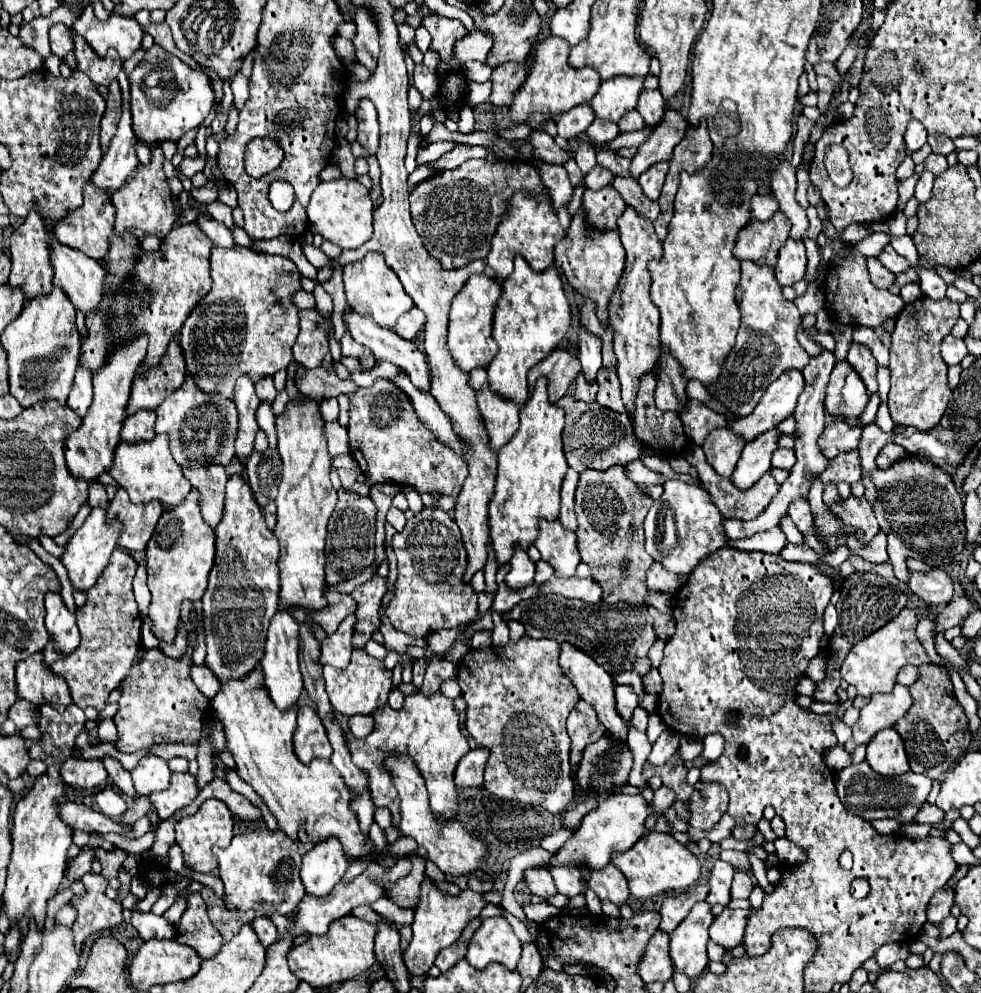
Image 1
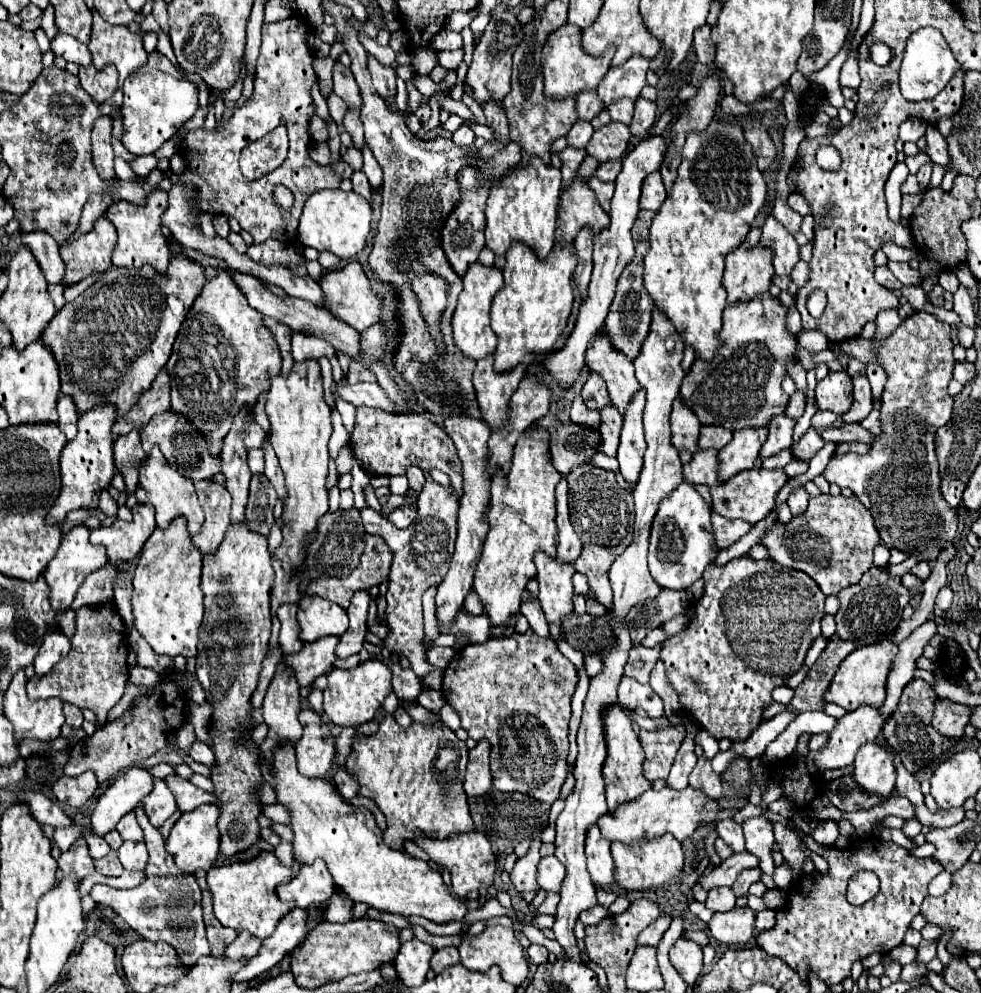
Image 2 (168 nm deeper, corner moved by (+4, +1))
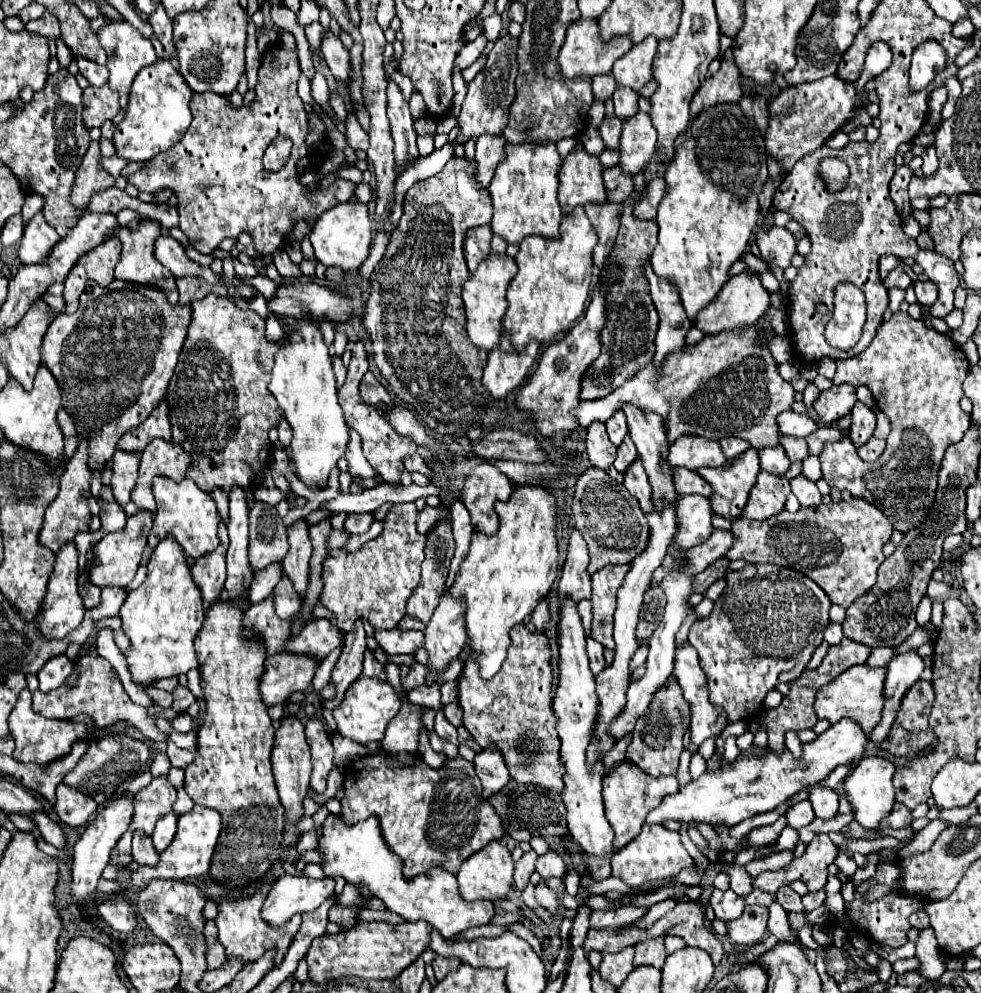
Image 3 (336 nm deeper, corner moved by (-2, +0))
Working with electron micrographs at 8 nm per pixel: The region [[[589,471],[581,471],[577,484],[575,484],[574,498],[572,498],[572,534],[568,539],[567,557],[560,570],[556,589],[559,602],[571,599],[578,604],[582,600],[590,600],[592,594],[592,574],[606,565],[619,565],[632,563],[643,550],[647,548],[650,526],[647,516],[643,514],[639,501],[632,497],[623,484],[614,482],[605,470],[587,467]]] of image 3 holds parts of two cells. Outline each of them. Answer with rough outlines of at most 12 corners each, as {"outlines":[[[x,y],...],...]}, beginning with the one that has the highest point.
{"outlines":[[[605,470],[581,471],[573,527],[594,574],[632,563],[650,526]],[[577,528],[556,589],[559,602],[590,600],[590,555]]]}

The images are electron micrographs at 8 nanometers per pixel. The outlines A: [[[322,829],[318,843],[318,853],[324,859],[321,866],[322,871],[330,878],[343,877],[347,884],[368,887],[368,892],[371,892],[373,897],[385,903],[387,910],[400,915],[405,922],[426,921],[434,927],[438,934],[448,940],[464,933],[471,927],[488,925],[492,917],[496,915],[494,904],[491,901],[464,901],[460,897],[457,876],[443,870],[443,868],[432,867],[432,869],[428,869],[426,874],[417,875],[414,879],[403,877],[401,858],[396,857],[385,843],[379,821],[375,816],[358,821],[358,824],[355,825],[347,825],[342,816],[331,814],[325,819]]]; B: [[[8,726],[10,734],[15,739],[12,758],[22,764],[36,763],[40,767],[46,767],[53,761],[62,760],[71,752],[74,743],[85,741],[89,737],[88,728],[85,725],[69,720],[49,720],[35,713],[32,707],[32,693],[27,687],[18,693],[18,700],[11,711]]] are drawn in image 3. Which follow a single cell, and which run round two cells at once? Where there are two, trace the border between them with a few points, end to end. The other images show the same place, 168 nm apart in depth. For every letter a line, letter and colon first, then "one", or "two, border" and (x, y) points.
A: one
B: one

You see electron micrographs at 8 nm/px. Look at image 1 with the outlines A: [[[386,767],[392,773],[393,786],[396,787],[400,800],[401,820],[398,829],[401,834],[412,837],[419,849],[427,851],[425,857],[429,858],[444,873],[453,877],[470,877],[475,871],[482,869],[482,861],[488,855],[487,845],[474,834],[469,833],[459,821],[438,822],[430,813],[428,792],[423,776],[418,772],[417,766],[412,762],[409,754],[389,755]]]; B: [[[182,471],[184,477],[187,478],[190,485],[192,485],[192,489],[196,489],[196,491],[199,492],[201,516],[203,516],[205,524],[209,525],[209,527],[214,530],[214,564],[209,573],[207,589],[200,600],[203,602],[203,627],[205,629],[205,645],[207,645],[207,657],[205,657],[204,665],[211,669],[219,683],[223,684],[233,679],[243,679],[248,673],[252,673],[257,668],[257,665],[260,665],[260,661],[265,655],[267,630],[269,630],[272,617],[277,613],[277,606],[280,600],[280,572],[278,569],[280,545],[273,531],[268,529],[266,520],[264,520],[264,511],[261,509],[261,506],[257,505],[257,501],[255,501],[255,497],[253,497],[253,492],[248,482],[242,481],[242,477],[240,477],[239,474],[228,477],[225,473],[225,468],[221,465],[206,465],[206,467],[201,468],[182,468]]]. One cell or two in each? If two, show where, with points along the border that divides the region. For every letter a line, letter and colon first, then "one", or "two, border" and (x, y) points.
A: one
B: two, border (228, 477), (225, 484), (223, 515), (214, 530)

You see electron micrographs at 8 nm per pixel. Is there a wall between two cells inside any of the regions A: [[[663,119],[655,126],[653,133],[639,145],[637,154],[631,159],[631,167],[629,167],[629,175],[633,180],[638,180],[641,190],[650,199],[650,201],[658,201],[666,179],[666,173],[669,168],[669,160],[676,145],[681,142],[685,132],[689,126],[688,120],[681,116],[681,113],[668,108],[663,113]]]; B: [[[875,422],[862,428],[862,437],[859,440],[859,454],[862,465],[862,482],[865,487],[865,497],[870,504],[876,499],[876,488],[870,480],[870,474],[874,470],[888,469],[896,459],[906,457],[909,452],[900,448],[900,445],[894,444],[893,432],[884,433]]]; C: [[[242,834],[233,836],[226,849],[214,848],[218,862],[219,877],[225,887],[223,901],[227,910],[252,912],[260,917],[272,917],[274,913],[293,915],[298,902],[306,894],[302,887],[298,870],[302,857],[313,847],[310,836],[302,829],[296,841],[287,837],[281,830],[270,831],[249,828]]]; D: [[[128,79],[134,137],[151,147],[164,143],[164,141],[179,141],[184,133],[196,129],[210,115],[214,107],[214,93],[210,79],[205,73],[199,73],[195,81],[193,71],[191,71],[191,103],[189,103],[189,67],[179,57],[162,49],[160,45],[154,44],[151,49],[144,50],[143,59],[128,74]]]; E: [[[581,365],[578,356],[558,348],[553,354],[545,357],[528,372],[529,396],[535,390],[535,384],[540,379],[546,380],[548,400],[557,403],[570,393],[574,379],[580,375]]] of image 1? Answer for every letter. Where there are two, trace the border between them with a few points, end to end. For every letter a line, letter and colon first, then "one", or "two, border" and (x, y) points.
A: two, border (667, 162), (665, 160), (656, 162), (647, 168), (638, 179)
B: two, border (891, 442), (888, 442), (877, 453), (875, 457), (877, 467)
C: one
D: one
E: one

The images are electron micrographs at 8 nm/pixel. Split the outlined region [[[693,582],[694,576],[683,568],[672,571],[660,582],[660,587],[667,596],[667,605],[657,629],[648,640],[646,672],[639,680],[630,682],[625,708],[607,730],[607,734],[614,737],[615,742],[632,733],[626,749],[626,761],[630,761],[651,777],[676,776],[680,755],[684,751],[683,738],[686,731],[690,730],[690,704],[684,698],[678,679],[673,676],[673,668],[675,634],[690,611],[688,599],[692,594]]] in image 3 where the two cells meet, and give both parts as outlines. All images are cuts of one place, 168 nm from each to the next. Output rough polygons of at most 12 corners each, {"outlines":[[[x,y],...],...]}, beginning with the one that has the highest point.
{"outlines":[[[694,576],[660,582],[667,605],[648,640],[646,672],[630,682],[607,734],[632,733],[655,692],[673,675],[675,634],[690,611]],[[670,676],[626,749],[651,777],[676,776],[690,704]]]}

